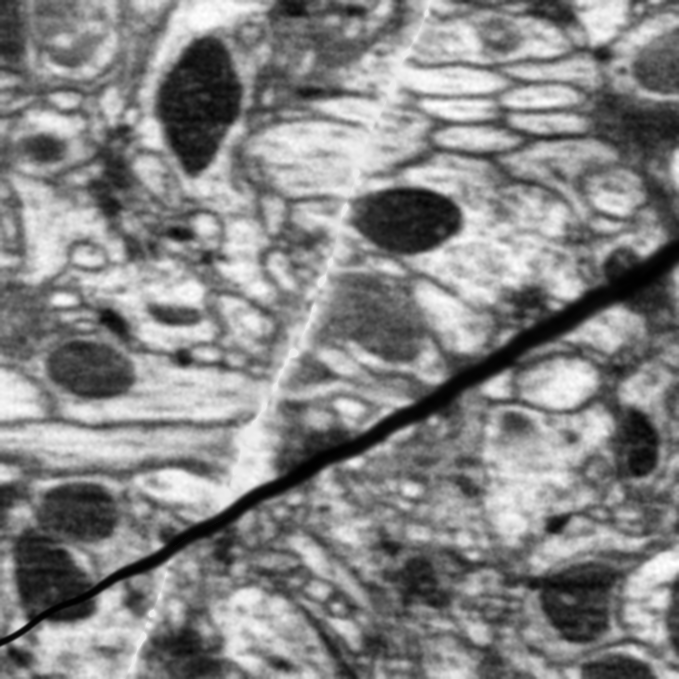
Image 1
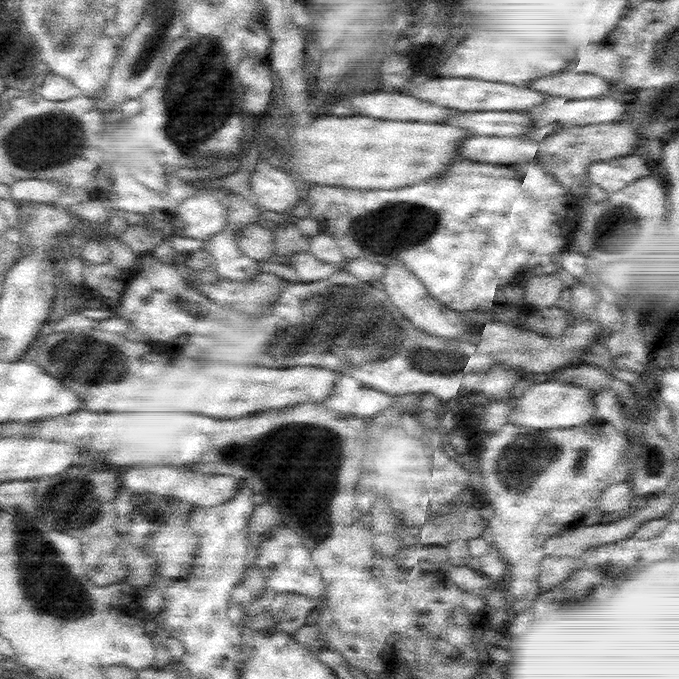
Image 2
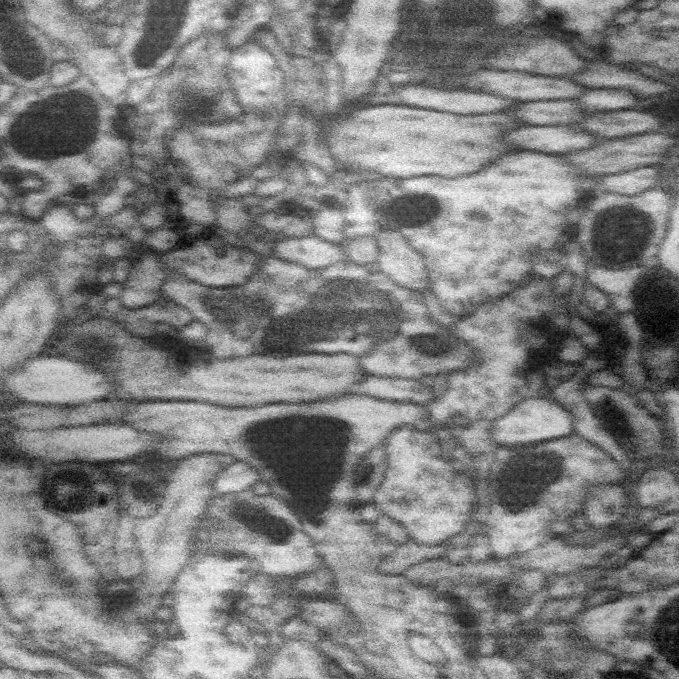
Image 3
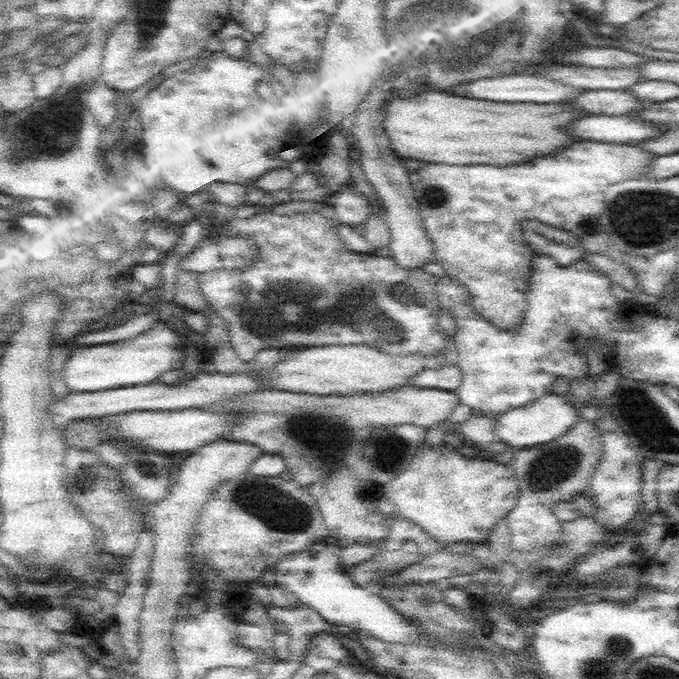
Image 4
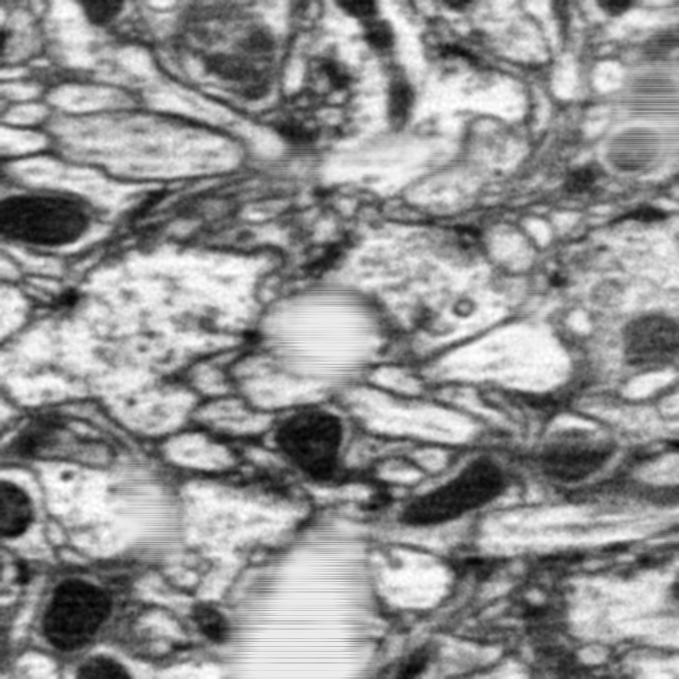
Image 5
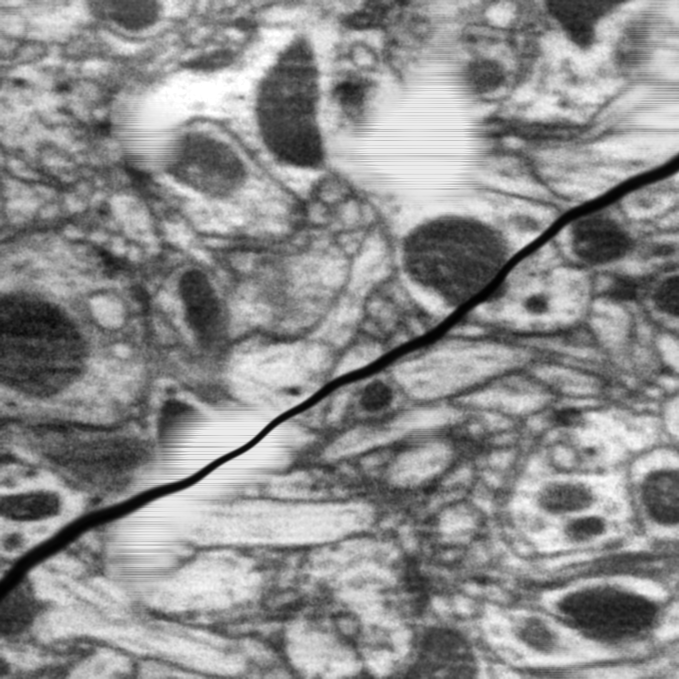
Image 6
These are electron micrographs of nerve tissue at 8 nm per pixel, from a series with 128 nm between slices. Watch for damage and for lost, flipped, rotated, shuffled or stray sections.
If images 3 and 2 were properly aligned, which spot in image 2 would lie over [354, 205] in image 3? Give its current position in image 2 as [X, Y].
[350, 217]

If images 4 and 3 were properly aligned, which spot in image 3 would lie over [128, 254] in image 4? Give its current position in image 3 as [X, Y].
[109, 265]

